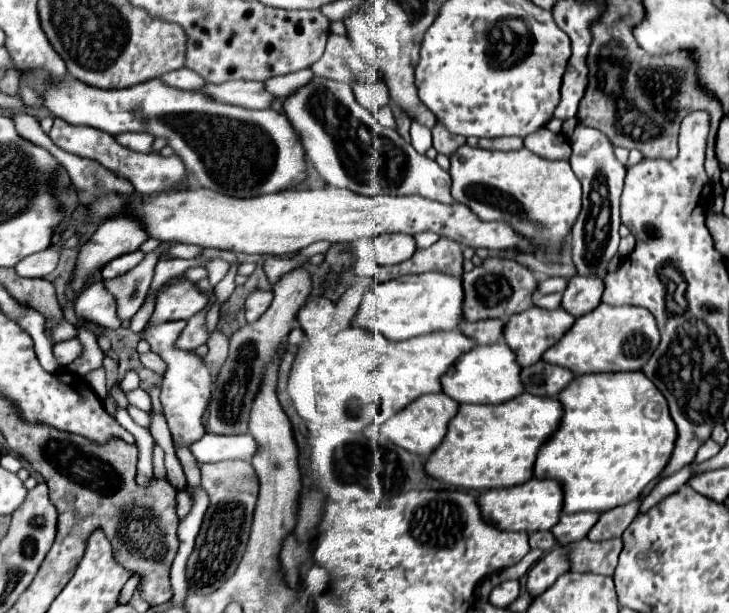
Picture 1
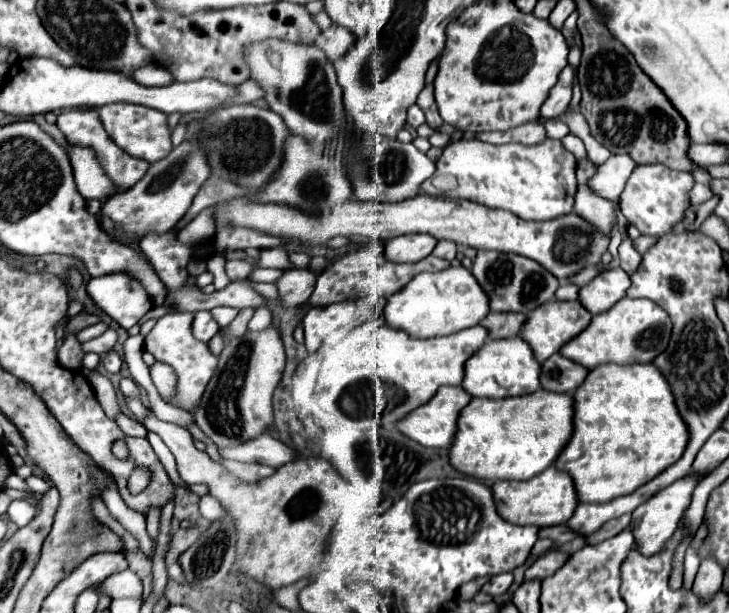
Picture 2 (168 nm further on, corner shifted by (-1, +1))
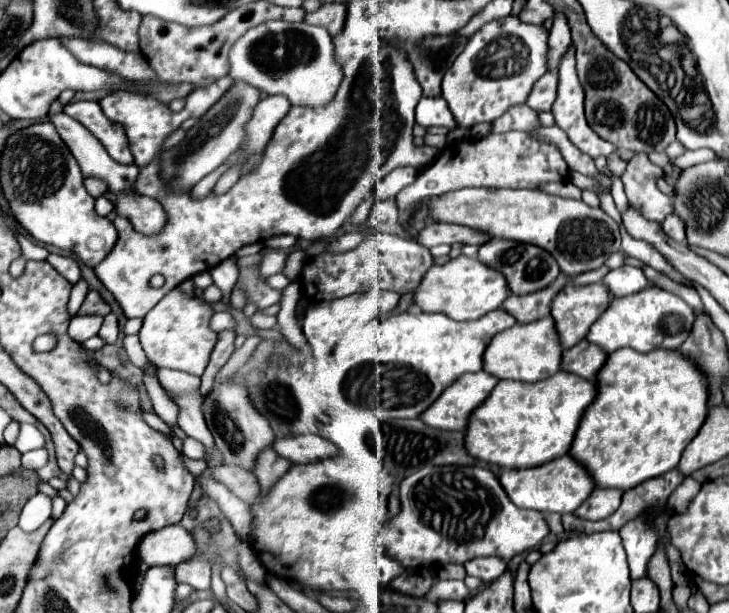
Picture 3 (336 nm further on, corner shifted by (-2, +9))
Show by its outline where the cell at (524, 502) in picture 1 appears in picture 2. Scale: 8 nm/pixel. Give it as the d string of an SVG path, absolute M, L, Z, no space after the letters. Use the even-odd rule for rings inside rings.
M550 466L546 472L534 476L526 482L494 482L492 496L496 502L498 514L506 522L520 524L520 526L544 528L544 526L566 524L578 506L572 478L554 466Z

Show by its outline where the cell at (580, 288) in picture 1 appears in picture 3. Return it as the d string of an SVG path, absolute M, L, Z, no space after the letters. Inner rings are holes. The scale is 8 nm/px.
M623 266L623 268L611 270L605 278L605 284L611 288L615 296L627 296L627 294L635 294L637 290L647 288L649 280L645 278L641 268Z

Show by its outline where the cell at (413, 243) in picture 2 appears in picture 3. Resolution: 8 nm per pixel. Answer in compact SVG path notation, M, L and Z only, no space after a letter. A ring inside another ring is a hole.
M437 222L437 224L431 224L431 226L423 228L417 234L417 240L425 248L433 248L433 246L439 246L439 244L449 244L451 246L455 242L481 246L481 244L485 244L485 242L491 240L491 234L481 232L481 230L475 230L475 228L469 228L469 226Z

